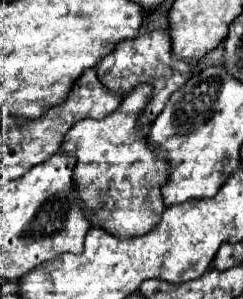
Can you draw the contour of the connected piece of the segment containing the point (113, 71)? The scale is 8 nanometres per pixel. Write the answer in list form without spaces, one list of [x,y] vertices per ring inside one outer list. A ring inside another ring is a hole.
[[[154,30],[148,34],[142,34],[134,40],[124,40],[116,46],[114,52],[110,52],[98,66],[98,78],[102,80],[102,84],[106,84],[106,88],[114,88],[114,92],[130,92],[130,88],[134,88],[134,84],[146,84],[146,80],[150,80],[150,84],[154,84],[154,96],[150,96],[150,104],[146,106],[146,112],[142,112],[142,120],[138,120],[138,128],[150,126],[154,122],[154,118],[162,112],[166,100],[172,96],[172,92],[176,92],[178,88],[182,88],[186,84],[186,80],[190,80],[194,64],[188,62],[178,62],[172,56],[172,48],[170,48],[170,34],[168,30]]]

